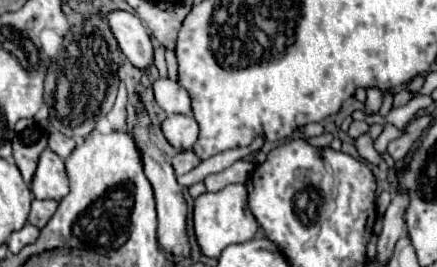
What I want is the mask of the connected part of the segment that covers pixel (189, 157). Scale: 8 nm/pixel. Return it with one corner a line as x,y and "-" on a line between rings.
183,151
183,153
175,155
171,163
174,168
175,175
181,176
185,175
192,169
195,169
195,167
201,163
201,159
199,159
193,151

